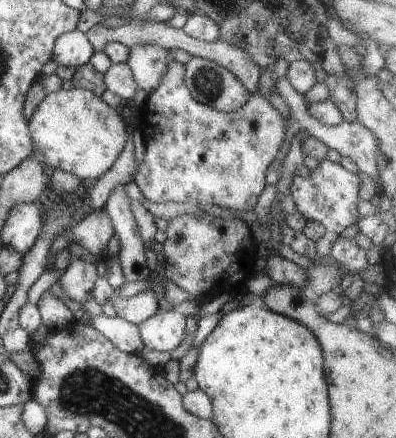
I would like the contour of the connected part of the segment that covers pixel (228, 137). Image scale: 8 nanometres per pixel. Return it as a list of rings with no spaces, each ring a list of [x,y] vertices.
[[[179,61],[169,62],[167,65],[165,75],[162,77],[158,88],[150,95],[146,104],[143,106],[142,114],[145,115],[145,133],[143,145],[147,147],[145,154],[140,156],[138,162],[138,172],[134,177],[134,183],[143,193],[143,197],[153,203],[190,203],[197,205],[199,203],[207,205],[219,205],[219,207],[236,210],[254,210],[257,203],[257,198],[261,195],[261,191],[265,187],[265,173],[271,166],[271,163],[275,159],[277,152],[281,149],[285,137],[287,137],[287,125],[293,118],[291,113],[282,115],[280,111],[277,111],[263,96],[259,96],[255,93],[240,107],[231,112],[221,112],[211,106],[198,102],[189,91],[189,88],[185,85],[183,80],[183,70],[185,65]]]

